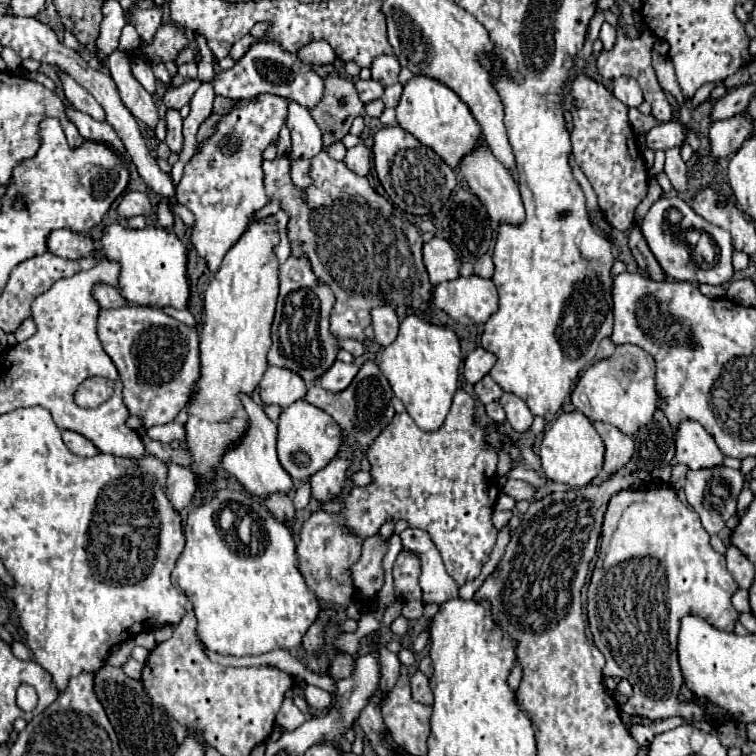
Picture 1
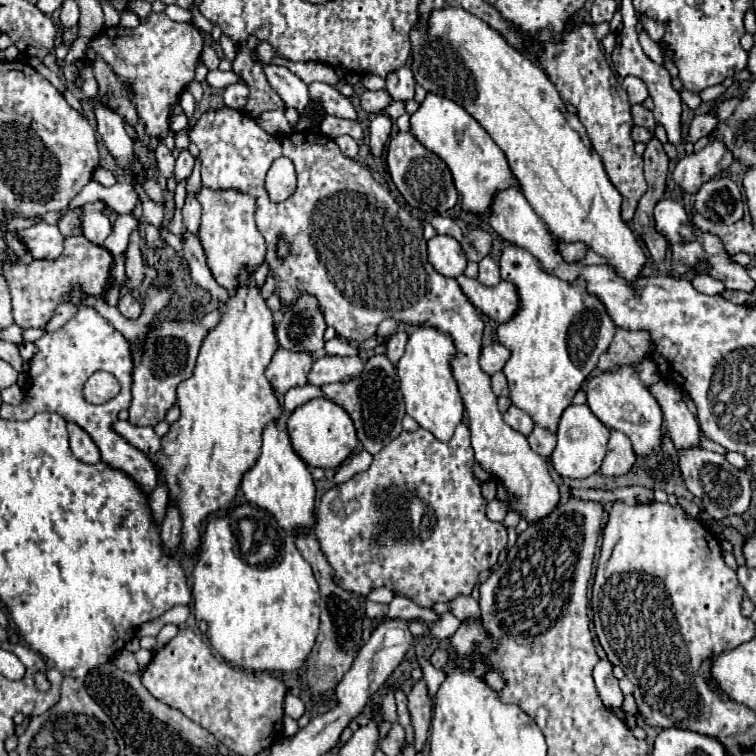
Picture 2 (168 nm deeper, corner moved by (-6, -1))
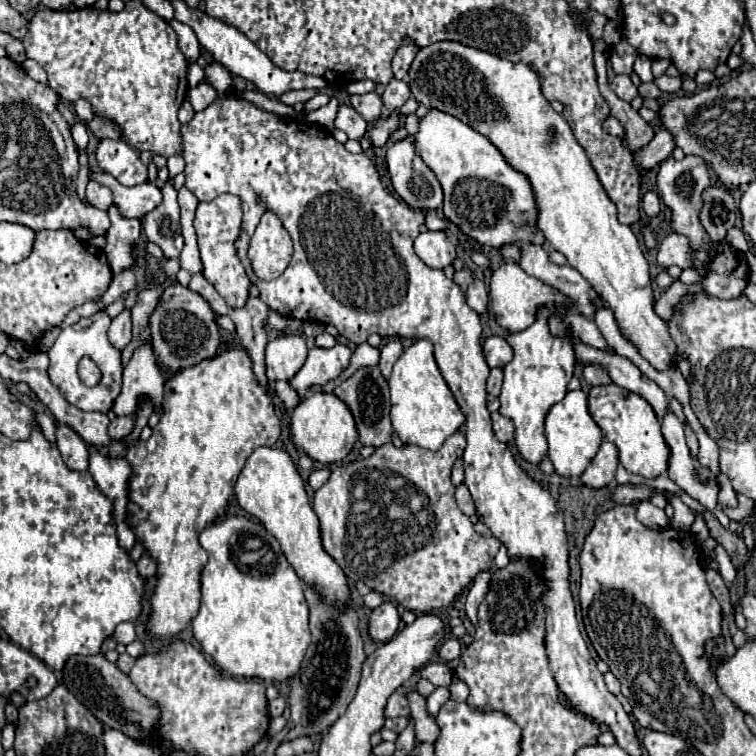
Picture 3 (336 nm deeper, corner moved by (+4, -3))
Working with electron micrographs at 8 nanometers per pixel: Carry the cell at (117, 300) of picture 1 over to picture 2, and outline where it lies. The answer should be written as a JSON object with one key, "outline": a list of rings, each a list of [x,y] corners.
{"outline":[[[126,291],[120,299],[118,299],[118,311],[126,317],[126,319],[138,319],[140,317],[140,313],[142,313],[142,309],[140,309],[140,301],[130,293],[130,291]]]}

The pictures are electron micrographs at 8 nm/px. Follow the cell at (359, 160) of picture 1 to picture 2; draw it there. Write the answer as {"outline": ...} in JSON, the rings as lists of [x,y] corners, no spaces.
{"outline":[[[380,113],[372,119],[370,123],[370,155],[372,157],[380,157],[382,151],[384,151],[384,143],[390,135],[390,129],[392,129],[392,121],[388,115]]]}

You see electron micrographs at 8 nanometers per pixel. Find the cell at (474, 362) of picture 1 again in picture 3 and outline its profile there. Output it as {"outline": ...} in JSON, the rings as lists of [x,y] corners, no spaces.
{"outline":[[[488,337],[484,343],[484,357],[488,367],[504,367],[506,363],[512,361],[514,351],[510,347],[510,343],[504,337]]]}

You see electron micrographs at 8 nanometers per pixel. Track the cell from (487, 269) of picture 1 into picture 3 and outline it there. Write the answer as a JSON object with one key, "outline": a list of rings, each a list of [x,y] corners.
{"outline":[[[476,277],[472,281],[472,285],[468,287],[468,291],[466,291],[466,303],[478,315],[482,315],[486,311],[486,307],[488,307],[488,287],[486,287],[486,283],[480,277]]]}

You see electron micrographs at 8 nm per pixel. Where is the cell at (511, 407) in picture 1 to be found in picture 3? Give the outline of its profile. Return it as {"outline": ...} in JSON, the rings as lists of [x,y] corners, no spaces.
{"outline":[[[492,413],[492,429],[498,441],[508,443],[514,439],[514,423],[506,417],[502,417],[500,413]]]}

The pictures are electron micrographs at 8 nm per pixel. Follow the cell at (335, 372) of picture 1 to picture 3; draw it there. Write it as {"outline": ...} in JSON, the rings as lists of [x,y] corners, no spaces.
{"outline":[[[336,343],[330,349],[310,349],[304,367],[290,379],[290,387],[300,395],[300,399],[304,399],[314,385],[324,385],[330,379],[336,379],[348,367],[350,355],[352,351],[342,343]]]}

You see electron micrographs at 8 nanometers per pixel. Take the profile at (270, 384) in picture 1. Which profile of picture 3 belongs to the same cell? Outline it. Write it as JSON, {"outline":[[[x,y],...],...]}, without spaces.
{"outline":[[[298,333],[270,339],[266,345],[266,375],[270,385],[280,379],[290,381],[306,361],[306,355],[306,337]]]}

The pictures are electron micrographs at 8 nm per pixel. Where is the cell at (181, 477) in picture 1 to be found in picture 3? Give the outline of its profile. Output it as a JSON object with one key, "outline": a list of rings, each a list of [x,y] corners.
{"outline":[[[142,555],[142,559],[136,563],[136,567],[138,567],[138,573],[144,581],[150,581],[156,575],[156,563],[148,555]]]}

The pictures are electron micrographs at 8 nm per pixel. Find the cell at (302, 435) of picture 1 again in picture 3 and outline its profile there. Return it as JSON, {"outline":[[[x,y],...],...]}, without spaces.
{"outline":[[[310,393],[292,411],[290,425],[292,425],[292,441],[296,443],[296,447],[304,451],[310,459],[320,463],[342,461],[358,439],[356,423],[348,405],[334,393]]]}

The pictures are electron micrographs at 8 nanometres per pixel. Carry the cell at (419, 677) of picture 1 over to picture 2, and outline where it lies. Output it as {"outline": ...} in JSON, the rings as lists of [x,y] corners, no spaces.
{"outline":[[[420,679],[414,683],[410,695],[408,695],[408,711],[412,715],[412,727],[414,727],[414,747],[416,753],[420,753],[428,741],[430,731],[430,719],[432,719],[432,697],[428,695],[426,681]]]}

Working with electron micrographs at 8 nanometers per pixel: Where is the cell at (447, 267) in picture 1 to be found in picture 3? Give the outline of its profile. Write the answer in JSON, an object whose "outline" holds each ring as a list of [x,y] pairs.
{"outline":[[[424,231],[414,241],[416,255],[428,265],[444,269],[446,265],[452,265],[456,259],[456,247],[446,239],[442,231]]]}

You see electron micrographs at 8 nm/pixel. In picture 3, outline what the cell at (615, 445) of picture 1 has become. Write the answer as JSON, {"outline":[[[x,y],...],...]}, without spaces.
{"outline":[[[604,439],[600,445],[600,451],[592,459],[592,463],[586,467],[580,481],[590,489],[602,489],[610,481],[614,481],[616,467],[618,467],[618,449]]]}

